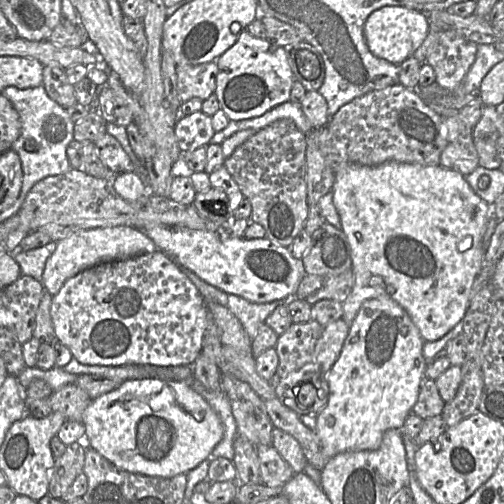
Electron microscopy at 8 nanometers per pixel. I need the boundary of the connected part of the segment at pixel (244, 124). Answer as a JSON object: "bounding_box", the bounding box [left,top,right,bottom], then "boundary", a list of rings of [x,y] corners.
{"bounding_box":[209,101,313,145],"boundary":[[[287,101],[267,111],[261,116],[242,120],[230,120],[227,127],[214,133],[209,144],[213,143],[221,145],[225,139],[238,131],[246,129],[260,130],[280,119],[289,119],[293,121],[297,128],[304,134],[308,134],[313,130],[313,127],[304,115],[301,105]]]}

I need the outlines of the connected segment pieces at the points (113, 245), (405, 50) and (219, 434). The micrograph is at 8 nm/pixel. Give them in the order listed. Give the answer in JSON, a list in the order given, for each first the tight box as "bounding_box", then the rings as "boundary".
[{"bounding_box":[42,226,156,296],"boundary":[[[113,226],[78,230],[57,242],[55,251],[46,261],[42,284],[44,290],[53,296],[59,292],[67,279],[84,269],[102,262],[125,260],[156,250],[156,245],[144,231],[135,227]]]},{"bounding_box":[364,6,429,65],"boundary":[[[386,6],[374,11],[364,25],[364,36],[369,50],[378,58],[400,65],[420,47],[429,32],[427,16],[417,10]]]},{"bounding_box":[82,378,224,477],"boundary":[[[156,378],[125,380],[118,388],[93,399],[83,414],[82,423],[85,426],[86,444],[89,447],[95,449],[103,457],[120,469],[148,476],[173,477],[182,473],[187,474],[187,472],[197,467],[206,458],[209,458],[213,449],[224,436],[223,423],[206,399],[193,388],[191,382],[178,380],[164,380]]]}]

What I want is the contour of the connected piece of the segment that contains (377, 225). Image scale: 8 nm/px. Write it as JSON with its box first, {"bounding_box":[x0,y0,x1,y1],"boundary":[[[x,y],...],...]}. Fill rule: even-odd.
{"bounding_box":[331,161,493,342],"boundary":[[[389,161],[377,166],[351,165],[335,174],[331,189],[333,204],[339,214],[341,230],[347,237],[351,248],[354,285],[343,303],[342,319],[350,325],[356,317],[362,303],[369,299],[388,298],[398,303],[409,315],[425,341],[432,342],[442,338],[457,324],[463,321],[472,299],[472,287],[485,262],[483,236],[488,220],[493,217],[492,206],[481,199],[470,187],[465,176],[456,170],[440,165],[421,165]]]}

